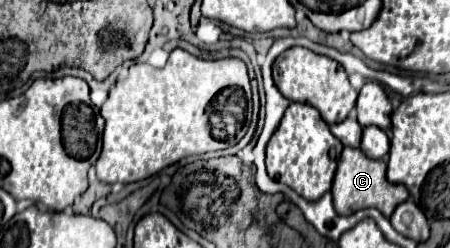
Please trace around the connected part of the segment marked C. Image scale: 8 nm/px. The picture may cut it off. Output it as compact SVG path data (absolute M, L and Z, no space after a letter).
M345 147L341 157L339 157L339 167L335 173L335 181L333 181L333 205L337 209L337 213L341 215L351 215L359 209L367 209L367 207L375 207L379 209L385 217L391 217L391 213L395 211L395 207L403 201L409 199L409 191L405 189L405 185L393 185L387 181L385 177L387 173L387 163L385 161L375 161L363 155L361 149L353 149L353 147Z

